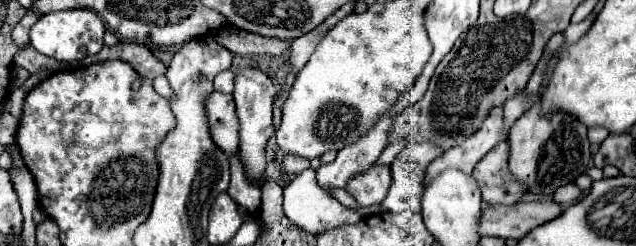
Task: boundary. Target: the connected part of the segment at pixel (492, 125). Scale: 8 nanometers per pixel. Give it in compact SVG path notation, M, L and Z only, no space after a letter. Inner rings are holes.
M495 106L489 116L485 116L483 126L473 132L463 144L447 150L443 156L431 162L431 166L425 172L425 184L433 176L437 176L441 170L453 166L463 172L473 172L475 164L501 140L507 140L507 130L505 130L505 120L503 120L503 106Z

